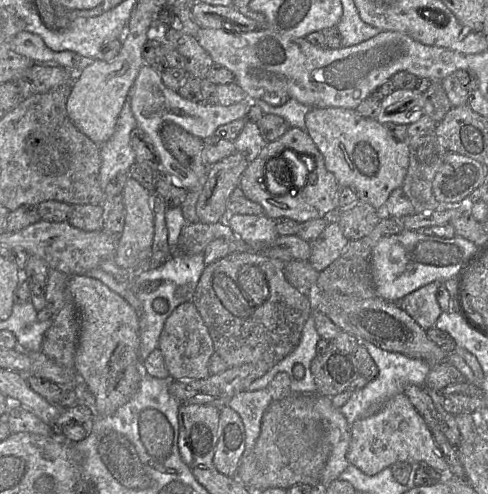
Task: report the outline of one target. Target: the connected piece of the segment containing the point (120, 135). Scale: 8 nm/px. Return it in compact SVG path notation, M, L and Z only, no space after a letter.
M128 95L118 116L113 135L99 147L101 157L99 185L103 191L114 177L121 173L128 173L136 162L131 147L131 134L136 128L136 120L130 101Z

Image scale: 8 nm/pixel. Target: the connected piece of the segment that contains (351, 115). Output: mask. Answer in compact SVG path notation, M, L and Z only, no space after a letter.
M313 107L305 117L306 131L324 158L325 167L334 174L340 188L350 188L359 198L382 213L382 207L391 192L401 188L409 167L409 147L407 141L396 140L376 119L359 115L355 110L327 107Z

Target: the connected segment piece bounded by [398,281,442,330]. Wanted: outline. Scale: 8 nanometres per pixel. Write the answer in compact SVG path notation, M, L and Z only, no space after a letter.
M439 281L426 284L419 289L404 296L398 304L405 310L424 330L435 326L442 310L437 302L436 292Z

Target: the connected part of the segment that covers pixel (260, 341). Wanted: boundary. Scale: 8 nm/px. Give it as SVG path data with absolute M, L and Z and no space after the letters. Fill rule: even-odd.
M235 251L205 266L192 302L197 307L208 328L214 346L214 353L218 354L229 368L265 362L271 369L298 346L303 327L312 314L312 309L308 294L296 289L286 279L283 272L284 263L269 258L265 253ZM246 264L260 268L267 280L269 296L261 304L252 301L252 298L239 282L239 271Z

